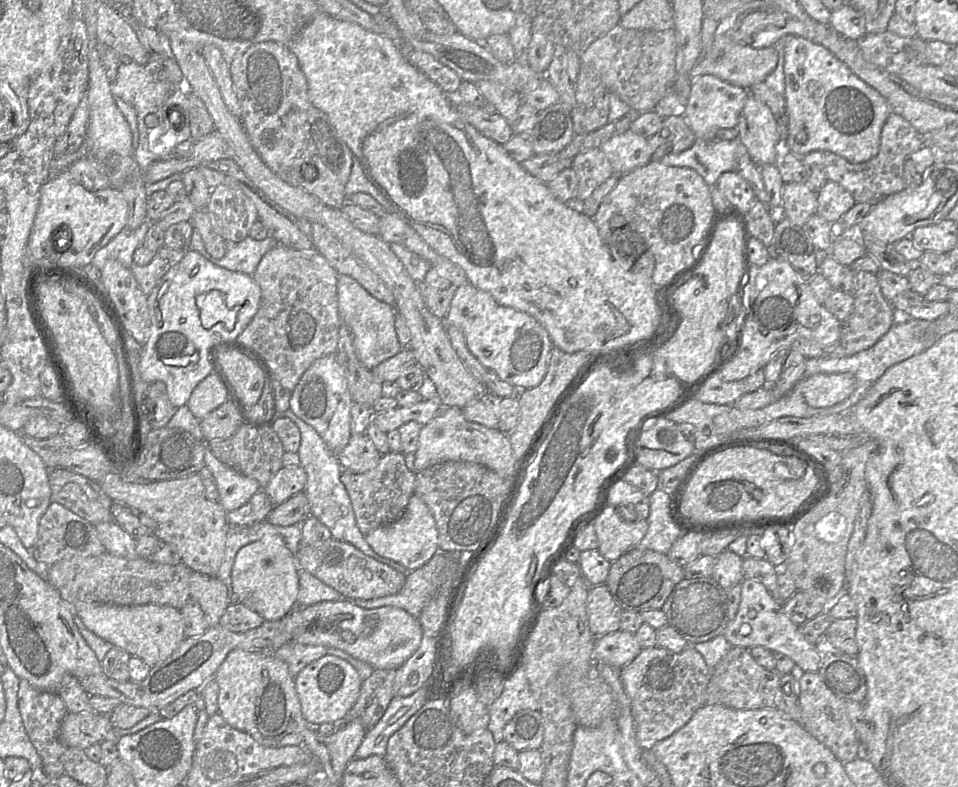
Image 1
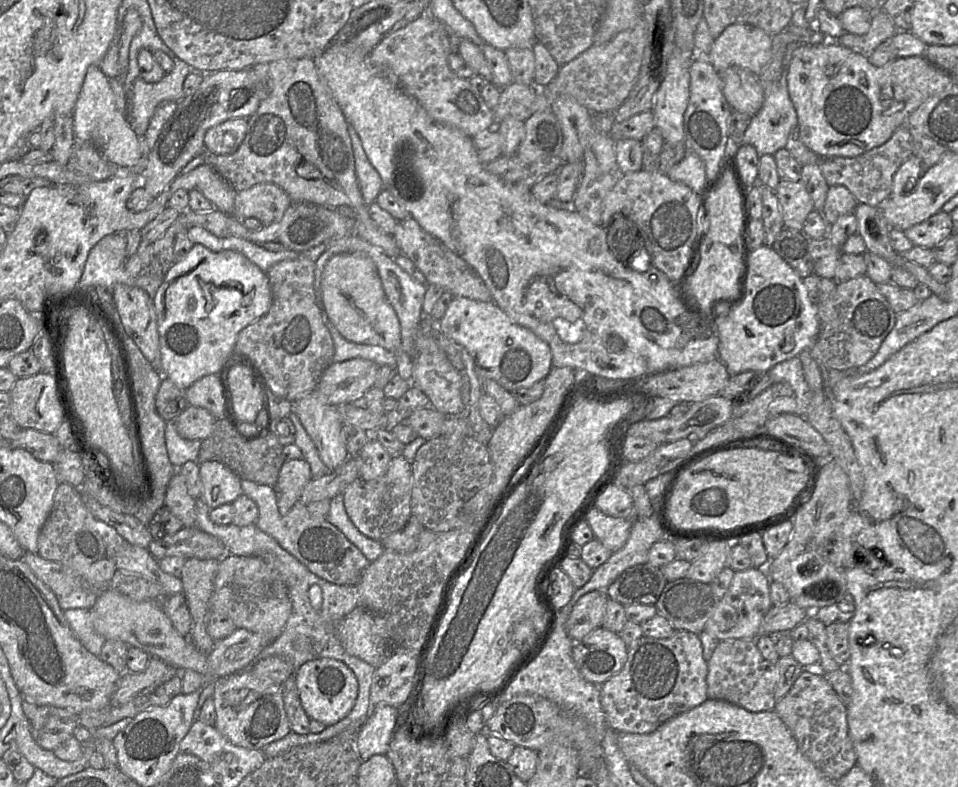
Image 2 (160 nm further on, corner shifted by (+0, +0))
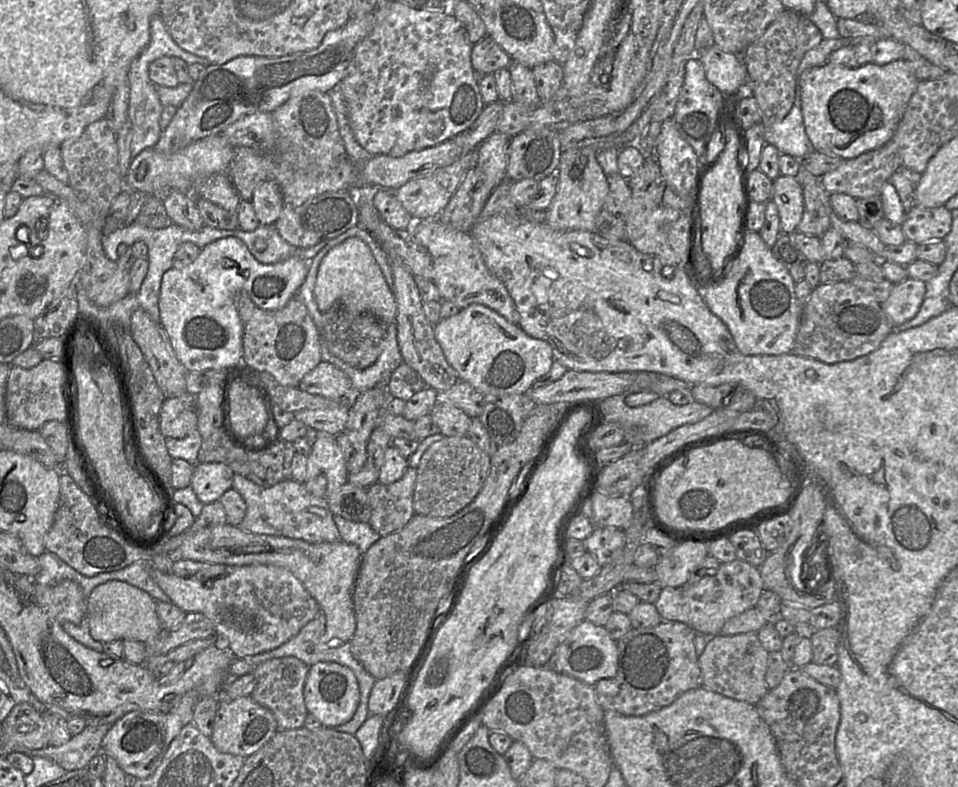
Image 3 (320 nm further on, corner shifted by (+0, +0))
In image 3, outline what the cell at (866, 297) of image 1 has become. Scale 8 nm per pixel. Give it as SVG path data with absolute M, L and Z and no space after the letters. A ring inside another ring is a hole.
M850 281L819 284L802 306L791 353L827 364L851 361L875 351L893 330L881 304Z

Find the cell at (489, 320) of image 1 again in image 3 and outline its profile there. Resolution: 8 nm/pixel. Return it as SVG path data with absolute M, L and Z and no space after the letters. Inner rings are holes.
M471 304L459 313L441 319L434 326L434 335L459 380L468 382L484 396L527 394L554 362L552 347L548 342L528 336L518 325L510 323L498 312L482 304Z

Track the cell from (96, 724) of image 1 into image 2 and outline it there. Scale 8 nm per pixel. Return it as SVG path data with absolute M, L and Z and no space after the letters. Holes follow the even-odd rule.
M40 706L29 721L36 743L53 751L73 736L78 724L78 714L63 708Z

